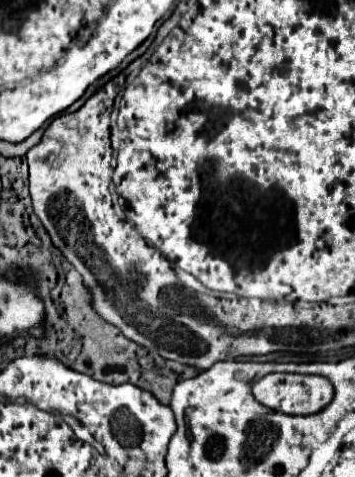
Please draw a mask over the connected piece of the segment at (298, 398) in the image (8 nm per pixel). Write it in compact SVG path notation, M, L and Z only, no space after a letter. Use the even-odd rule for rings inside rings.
M271 373L261 377L253 385L253 397L279 413L285 415L313 415L321 411L329 401L333 399L333 385L329 379L323 379L319 375L289 375L289 373Z

